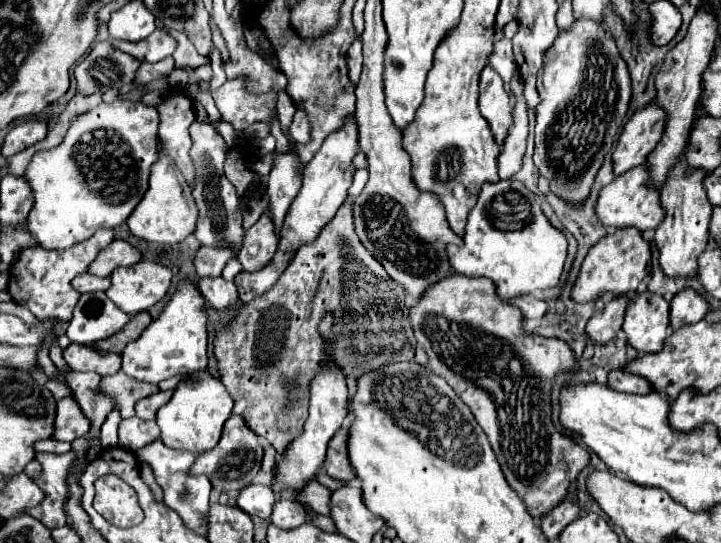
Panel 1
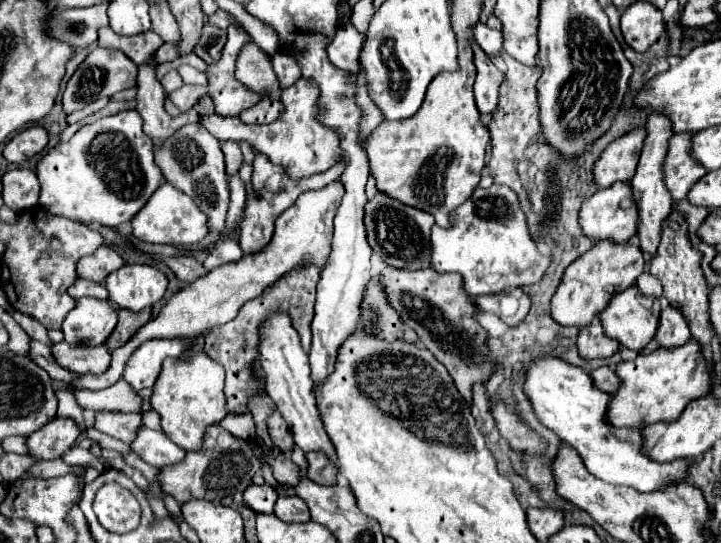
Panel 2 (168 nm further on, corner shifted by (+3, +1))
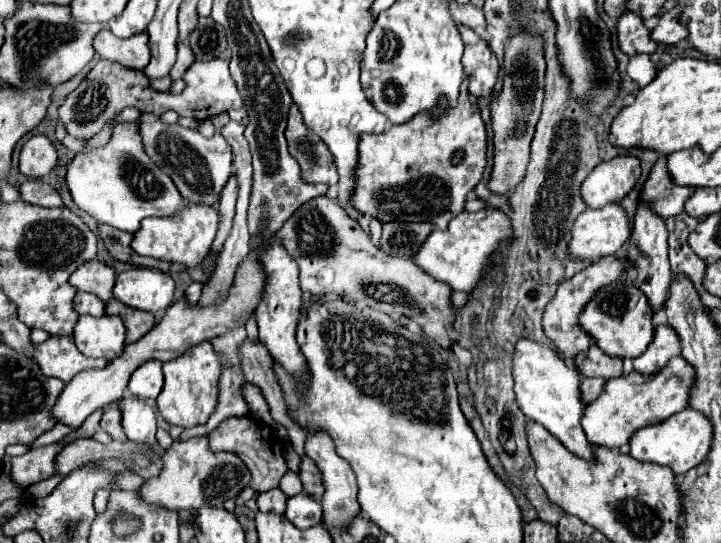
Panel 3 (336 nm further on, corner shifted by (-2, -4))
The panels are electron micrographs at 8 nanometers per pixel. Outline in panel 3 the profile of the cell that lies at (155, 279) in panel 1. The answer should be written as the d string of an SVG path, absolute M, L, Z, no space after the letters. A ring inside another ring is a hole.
M133 268L117 276L113 296L135 310L155 314L173 302L173 290L175 282L169 274L155 268Z

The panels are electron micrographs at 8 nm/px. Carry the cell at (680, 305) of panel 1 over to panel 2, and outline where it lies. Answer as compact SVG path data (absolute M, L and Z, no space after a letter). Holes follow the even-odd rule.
M666 307L660 311L660 325L656 331L658 347L670 349L680 347L690 339L690 331L686 331L686 323L682 323L682 315L674 311L674 307Z

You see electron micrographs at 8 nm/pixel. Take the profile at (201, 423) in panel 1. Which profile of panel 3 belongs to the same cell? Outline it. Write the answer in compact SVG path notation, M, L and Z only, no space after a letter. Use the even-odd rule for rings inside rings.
M201 342L199 346L189 348L183 356L163 364L163 374L165 374L165 386L157 396L159 414L171 426L193 428L205 424L209 416L215 412L219 396L219 376L221 376L221 364L211 342Z

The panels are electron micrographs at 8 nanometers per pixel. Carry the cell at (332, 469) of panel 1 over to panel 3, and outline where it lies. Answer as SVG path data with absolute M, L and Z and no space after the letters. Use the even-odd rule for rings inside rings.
M303 456L303 462L301 462L301 482L303 482L303 488L307 494L311 494L315 498L323 496L323 492L325 492L323 476L321 476L317 464L309 456Z

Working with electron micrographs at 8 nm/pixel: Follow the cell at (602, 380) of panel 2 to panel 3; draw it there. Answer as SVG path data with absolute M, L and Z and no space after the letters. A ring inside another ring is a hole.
M583 378L581 380L581 396L583 396L583 402L597 400L603 394L603 388L605 388L605 382L603 380L599 380L599 378Z

